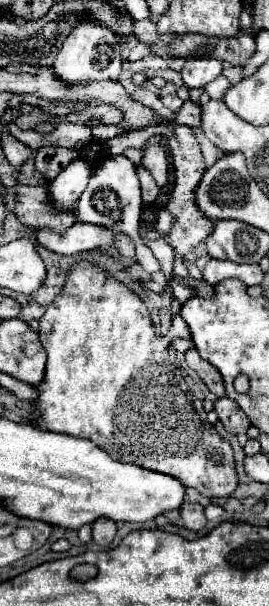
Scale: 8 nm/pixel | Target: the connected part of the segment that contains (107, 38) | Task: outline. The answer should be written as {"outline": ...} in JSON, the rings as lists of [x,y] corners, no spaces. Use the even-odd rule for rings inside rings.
{"outline":[[[78,22],[72,34],[64,40],[54,64],[52,72],[58,80],[66,82],[68,86],[76,84],[90,84],[94,80],[116,80],[122,70],[120,60],[120,46],[118,36],[110,34],[108,30],[102,30],[102,26],[94,26],[94,22]]]}

